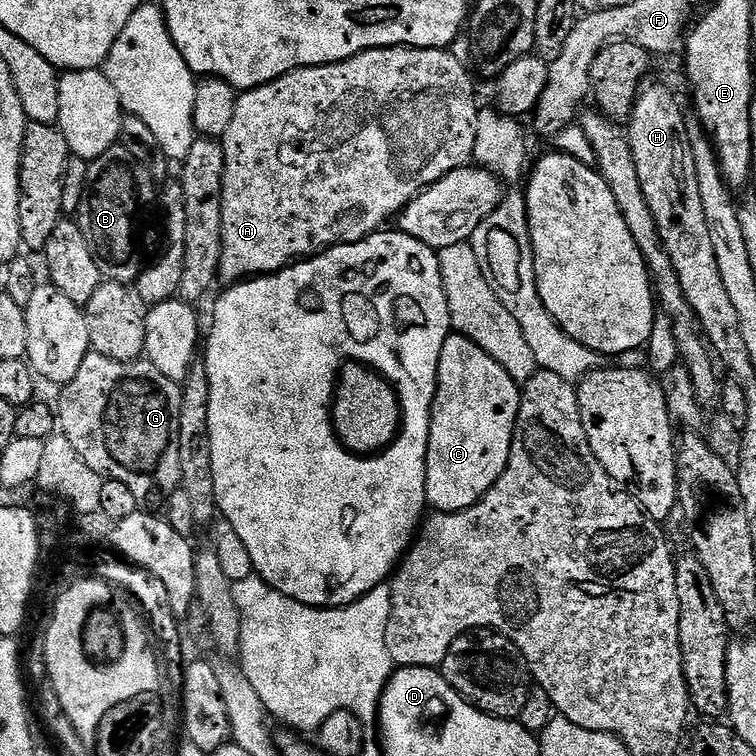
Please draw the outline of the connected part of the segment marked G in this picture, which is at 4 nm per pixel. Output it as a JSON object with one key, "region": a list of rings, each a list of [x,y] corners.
{"region":[[[89,351],[71,382],[63,385],[58,403],[58,428],[78,450],[82,462],[102,478],[126,482],[137,505],[144,510],[160,510],[181,487],[182,461],[178,454],[178,434],[182,414],[182,387],[162,374],[147,358],[118,362],[106,354]]]}

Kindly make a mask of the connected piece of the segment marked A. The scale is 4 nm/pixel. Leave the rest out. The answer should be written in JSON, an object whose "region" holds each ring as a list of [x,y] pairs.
{"region":[[[371,48],[365,52],[359,52],[357,56],[351,56],[348,60],[340,60],[336,64],[320,64],[317,68],[296,68],[293,72],[287,72],[282,78],[278,78],[269,84],[263,84],[257,88],[250,88],[241,91],[236,98],[236,109],[234,110],[234,118],[230,122],[230,126],[224,131],[222,137],[222,145],[225,154],[225,174],[222,182],[221,190],[221,206],[222,206],[222,226],[221,226],[221,260],[219,267],[219,279],[224,282],[236,282],[247,280],[253,276],[269,276],[272,272],[280,272],[283,268],[287,268],[289,264],[295,260],[306,260],[309,256],[314,256],[318,252],[323,252],[325,248],[333,248],[335,244],[349,244],[350,242],[358,242],[362,238],[379,232],[385,227],[384,224],[388,219],[399,217],[400,212],[407,206],[410,201],[429,188],[434,182],[438,182],[446,174],[450,174],[454,170],[463,168],[473,163],[472,155],[478,151],[476,135],[478,134],[478,118],[480,117],[480,108],[476,104],[476,88],[472,85],[473,73],[470,71],[469,65],[459,60],[456,56],[451,56],[451,51],[443,48]]]}

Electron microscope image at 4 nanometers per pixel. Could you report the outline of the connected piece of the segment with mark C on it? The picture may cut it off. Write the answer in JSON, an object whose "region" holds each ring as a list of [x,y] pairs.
{"region":[[[450,334],[446,338],[446,346],[442,346],[442,358],[438,362],[436,397],[432,403],[432,421],[430,422],[430,434],[428,435],[428,461],[426,462],[426,494],[428,495],[428,504],[431,507],[436,507],[433,509],[437,513],[461,512],[470,506],[474,506],[489,492],[494,486],[494,482],[498,482],[498,478],[506,471],[506,462],[510,458],[512,435],[516,429],[516,419],[520,409],[521,391],[521,385],[517,380],[510,378],[510,374],[506,374],[506,370],[502,370],[502,366],[498,366],[498,362],[494,362],[494,358],[490,358],[490,354],[486,354],[486,350],[482,350],[482,346],[478,346],[470,338],[459,334]]]}

